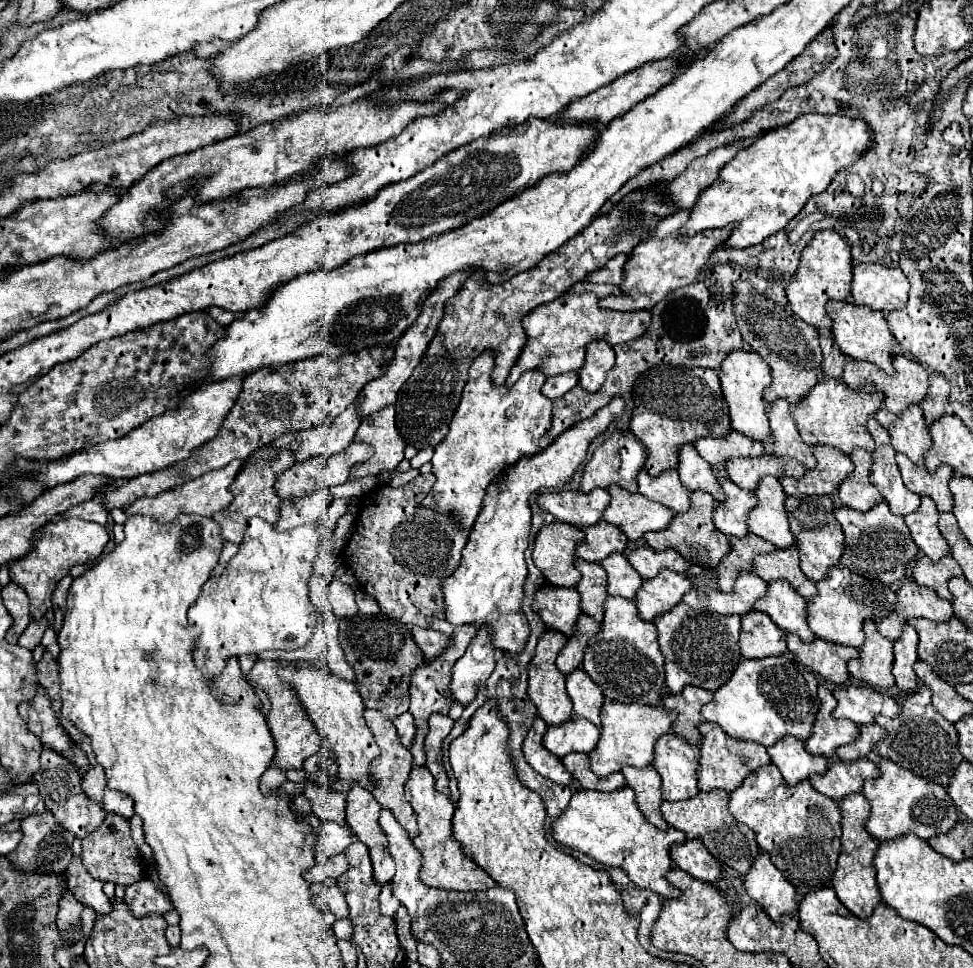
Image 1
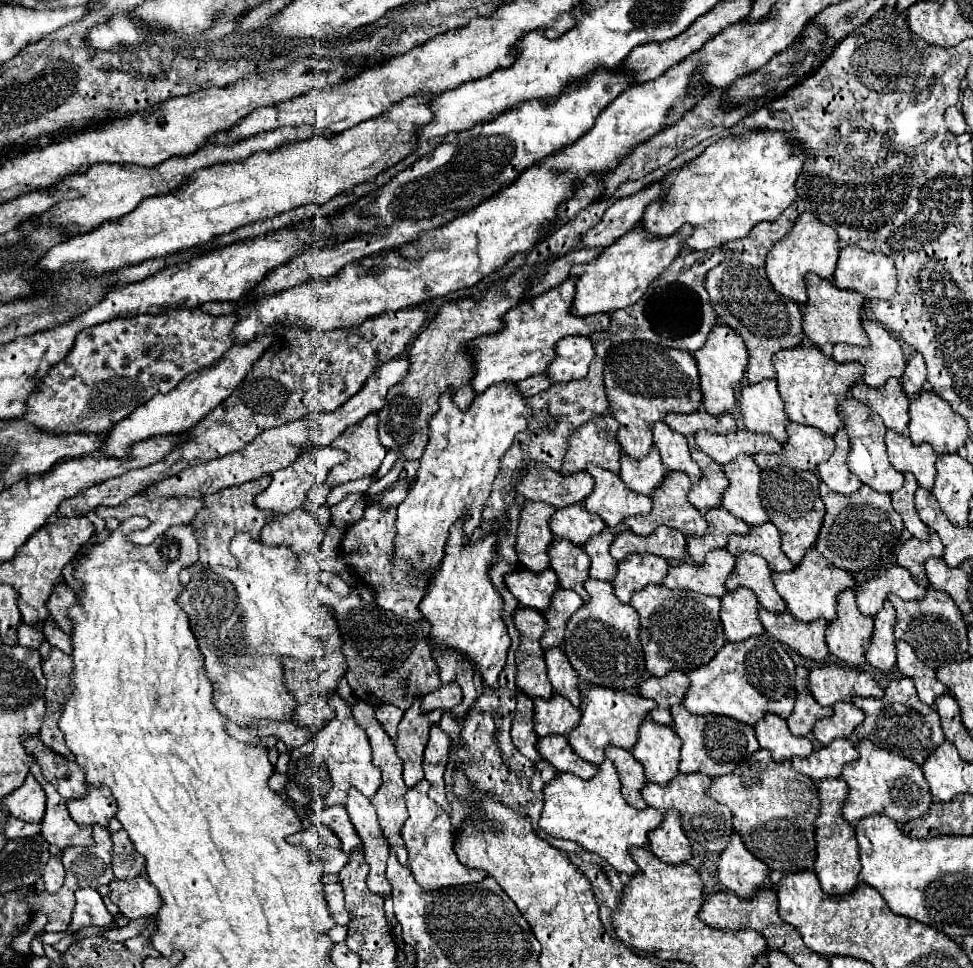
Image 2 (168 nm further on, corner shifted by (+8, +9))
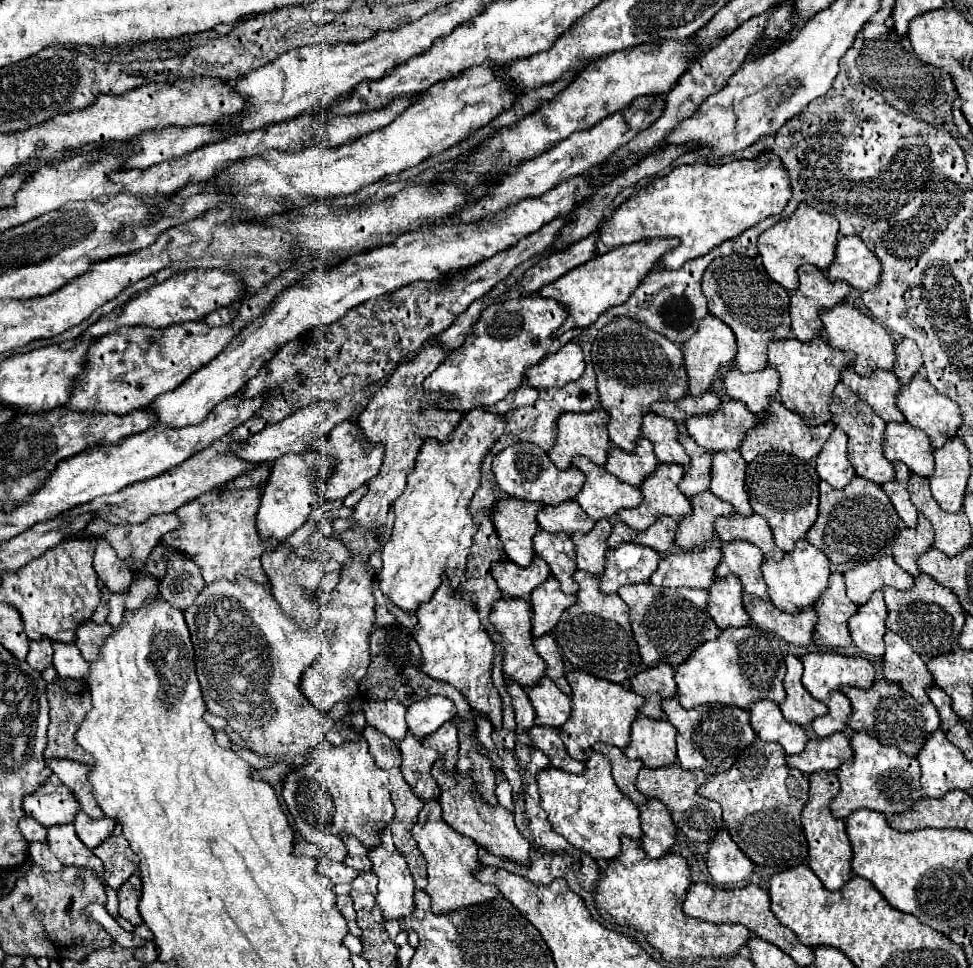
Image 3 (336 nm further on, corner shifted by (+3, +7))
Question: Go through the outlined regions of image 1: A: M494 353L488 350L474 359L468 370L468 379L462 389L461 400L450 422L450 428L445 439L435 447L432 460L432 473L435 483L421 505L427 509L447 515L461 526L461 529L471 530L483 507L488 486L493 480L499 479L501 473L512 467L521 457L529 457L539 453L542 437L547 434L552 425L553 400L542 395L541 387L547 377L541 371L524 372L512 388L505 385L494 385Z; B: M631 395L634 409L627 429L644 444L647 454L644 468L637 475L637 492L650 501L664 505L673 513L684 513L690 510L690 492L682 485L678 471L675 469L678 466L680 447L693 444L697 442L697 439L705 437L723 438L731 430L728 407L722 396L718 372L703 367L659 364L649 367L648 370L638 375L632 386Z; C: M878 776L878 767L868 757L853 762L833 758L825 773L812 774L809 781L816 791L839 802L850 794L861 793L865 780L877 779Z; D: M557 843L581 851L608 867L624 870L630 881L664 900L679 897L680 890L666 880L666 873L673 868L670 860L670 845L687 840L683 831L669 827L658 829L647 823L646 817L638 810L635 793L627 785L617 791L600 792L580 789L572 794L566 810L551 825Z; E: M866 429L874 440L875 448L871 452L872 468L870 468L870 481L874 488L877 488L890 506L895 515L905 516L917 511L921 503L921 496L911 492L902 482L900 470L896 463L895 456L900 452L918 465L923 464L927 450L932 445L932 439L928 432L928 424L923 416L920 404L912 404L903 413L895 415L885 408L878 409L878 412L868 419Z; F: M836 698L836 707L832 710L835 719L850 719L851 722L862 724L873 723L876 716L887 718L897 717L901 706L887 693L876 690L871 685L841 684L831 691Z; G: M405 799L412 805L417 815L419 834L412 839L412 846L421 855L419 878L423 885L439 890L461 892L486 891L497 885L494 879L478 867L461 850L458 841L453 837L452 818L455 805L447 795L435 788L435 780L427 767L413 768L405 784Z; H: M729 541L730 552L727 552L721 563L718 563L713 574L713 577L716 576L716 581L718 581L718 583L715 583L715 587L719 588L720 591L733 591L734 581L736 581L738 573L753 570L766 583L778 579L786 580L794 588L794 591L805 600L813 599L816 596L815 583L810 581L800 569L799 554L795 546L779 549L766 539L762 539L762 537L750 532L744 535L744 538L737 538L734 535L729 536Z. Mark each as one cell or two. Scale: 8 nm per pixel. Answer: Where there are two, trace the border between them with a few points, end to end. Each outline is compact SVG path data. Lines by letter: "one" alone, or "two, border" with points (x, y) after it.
A: one
B: two, border (643, 468), (652, 475), (657, 475), (666, 469), (674, 468)
C: one
D: one
E: two, border (873, 415), (873, 418), (889, 434), (890, 443), (897, 451)
F: one
G: one
H: two, border (776, 547), (772, 552), (758, 553), (751, 561), (753, 569)

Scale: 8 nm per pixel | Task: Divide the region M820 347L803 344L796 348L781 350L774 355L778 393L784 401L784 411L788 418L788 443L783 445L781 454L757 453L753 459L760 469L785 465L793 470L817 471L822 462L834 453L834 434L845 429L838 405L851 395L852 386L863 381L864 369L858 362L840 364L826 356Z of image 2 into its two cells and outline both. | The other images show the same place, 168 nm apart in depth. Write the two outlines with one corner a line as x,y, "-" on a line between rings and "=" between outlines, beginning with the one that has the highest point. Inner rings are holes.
803,344
796,348
781,350
774,355
773,363
776,370
776,383
778,393
784,401
784,411
789,423
802,424
818,428
826,436
833,437
838,430
845,429
846,423
842,421
839,413
838,405
851,395
852,386
856,382
863,381
864,369
858,362
850,362
849,364
840,364
835,362
830,356
826,356
820,347
811,344
=
788,423
788,443
783,445
781,454
757,453
753,459
760,469
785,465
793,470
817,471
822,462
834,453
833,437
826,436
818,428

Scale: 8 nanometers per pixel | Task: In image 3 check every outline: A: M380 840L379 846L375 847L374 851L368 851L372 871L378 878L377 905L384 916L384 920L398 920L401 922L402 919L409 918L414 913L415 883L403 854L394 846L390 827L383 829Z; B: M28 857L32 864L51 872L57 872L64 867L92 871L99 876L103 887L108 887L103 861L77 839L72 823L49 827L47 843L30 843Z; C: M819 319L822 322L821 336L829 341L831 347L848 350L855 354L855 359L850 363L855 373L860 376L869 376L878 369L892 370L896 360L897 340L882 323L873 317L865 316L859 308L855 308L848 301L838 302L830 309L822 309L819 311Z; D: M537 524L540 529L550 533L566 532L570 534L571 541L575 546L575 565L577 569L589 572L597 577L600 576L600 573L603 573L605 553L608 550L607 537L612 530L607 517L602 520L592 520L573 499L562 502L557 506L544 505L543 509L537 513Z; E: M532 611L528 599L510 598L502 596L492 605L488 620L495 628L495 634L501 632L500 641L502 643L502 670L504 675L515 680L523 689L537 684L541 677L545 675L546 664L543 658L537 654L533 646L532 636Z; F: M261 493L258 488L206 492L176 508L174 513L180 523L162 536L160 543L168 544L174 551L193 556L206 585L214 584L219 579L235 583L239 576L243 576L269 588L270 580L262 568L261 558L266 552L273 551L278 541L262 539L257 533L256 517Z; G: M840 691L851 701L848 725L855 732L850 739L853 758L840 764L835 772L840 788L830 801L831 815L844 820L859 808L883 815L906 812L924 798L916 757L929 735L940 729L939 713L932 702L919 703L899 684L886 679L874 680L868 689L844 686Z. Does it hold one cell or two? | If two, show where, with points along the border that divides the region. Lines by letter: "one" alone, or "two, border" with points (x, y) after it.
A: one
B: two, border (47, 843), (49, 851), (64, 866)
C: one
D: two, border (596, 521), (588, 531), (574, 531), (570, 534)
E: one
F: one
G: two, border (855, 731), (864, 730), (881, 743), (895, 745), (901, 751), (915, 757)

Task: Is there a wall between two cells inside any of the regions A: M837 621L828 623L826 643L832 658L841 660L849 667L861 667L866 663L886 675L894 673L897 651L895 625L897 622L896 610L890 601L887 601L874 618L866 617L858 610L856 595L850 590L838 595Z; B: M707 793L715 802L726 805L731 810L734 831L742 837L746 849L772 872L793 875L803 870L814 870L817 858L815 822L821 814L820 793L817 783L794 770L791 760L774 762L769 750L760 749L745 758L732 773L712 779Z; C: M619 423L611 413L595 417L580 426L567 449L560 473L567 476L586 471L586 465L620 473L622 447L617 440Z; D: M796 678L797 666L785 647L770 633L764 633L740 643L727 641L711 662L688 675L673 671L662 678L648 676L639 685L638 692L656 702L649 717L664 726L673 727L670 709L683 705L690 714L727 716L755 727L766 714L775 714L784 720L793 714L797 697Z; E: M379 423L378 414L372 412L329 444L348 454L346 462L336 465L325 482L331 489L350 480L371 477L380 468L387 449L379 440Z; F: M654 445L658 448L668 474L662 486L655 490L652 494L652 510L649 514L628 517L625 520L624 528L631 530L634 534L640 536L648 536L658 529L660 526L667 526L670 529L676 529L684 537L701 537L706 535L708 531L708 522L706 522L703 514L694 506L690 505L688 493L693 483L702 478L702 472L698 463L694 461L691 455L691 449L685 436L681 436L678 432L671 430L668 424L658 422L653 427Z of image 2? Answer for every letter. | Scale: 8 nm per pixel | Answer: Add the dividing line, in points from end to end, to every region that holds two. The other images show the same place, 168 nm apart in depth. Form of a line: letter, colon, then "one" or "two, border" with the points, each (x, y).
A: two, border (873, 618), (873, 633), (865, 650), (865, 660), (867, 662)
B: one
C: one
D: two, border (687, 675), (689, 678), (689, 688), (683, 697), (683, 704)
E: one
F: two, border (668, 473), (675, 470), (682, 471), (693, 482)

